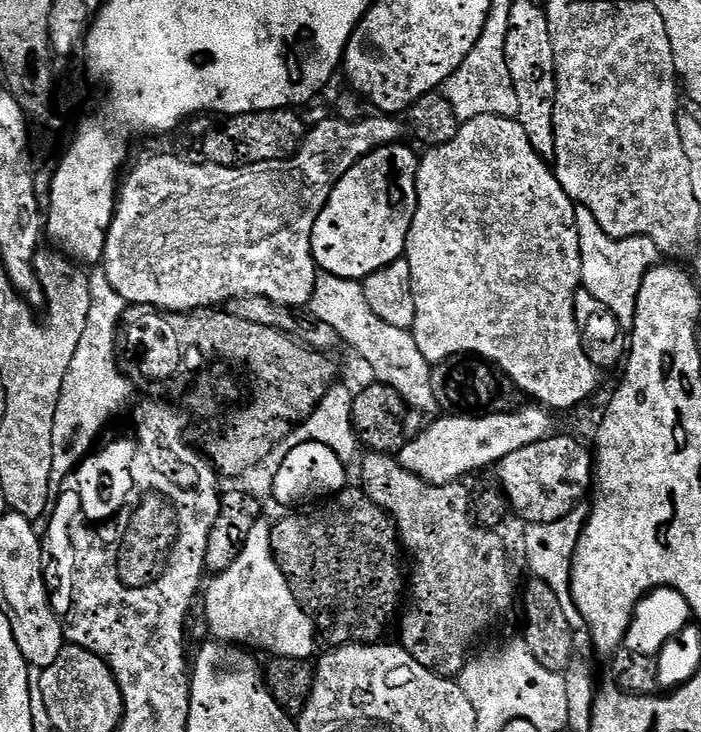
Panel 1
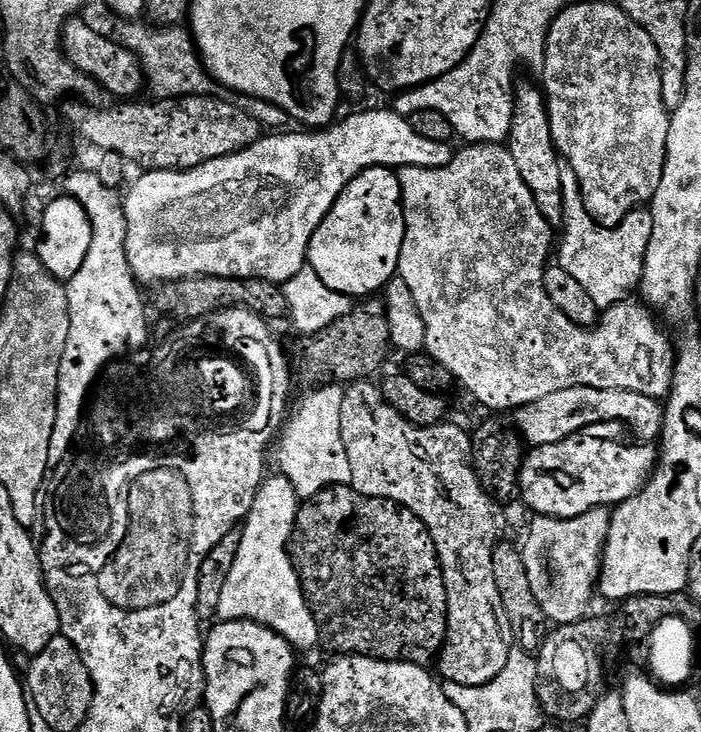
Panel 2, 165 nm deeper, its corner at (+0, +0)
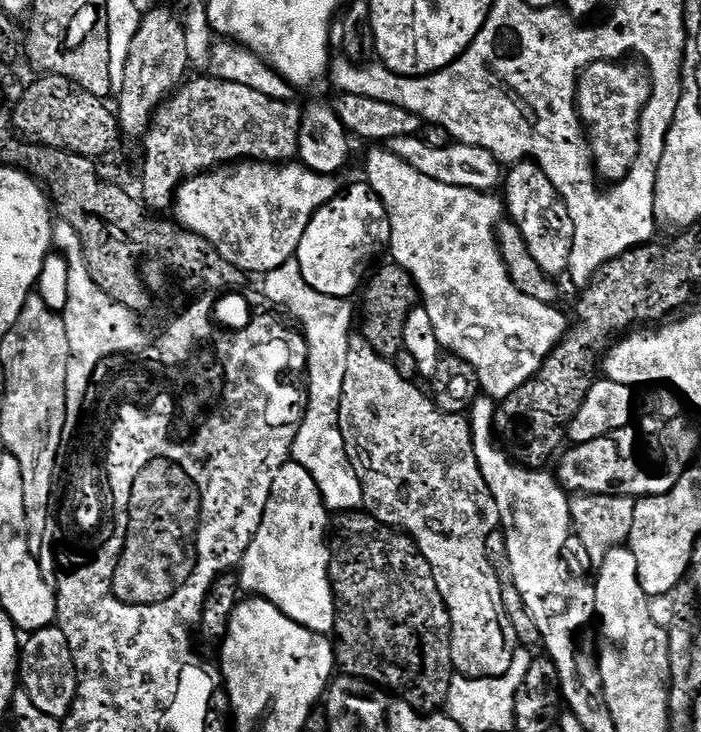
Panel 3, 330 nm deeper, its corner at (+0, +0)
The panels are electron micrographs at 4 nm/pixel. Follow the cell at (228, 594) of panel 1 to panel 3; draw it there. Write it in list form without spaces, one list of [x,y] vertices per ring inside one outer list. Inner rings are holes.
[[[294,462],[286,463],[274,478],[272,493],[264,511],[262,522],[238,565],[241,589],[249,597],[269,600],[286,618],[298,622],[315,632],[332,634],[336,631],[336,595],[332,592],[330,570],[330,513],[324,504],[322,494],[302,466]]]

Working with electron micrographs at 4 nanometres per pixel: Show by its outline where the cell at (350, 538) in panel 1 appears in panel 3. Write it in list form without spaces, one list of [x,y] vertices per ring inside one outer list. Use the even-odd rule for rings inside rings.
[[[357,510],[335,517],[330,528],[330,578],[332,592],[336,595],[336,631],[334,633],[334,647],[336,649],[336,663],[339,671],[345,676],[352,676],[355,680],[363,680],[381,690],[387,690],[397,697],[406,698],[408,705],[421,714],[436,714],[447,705],[450,694],[450,682],[454,675],[452,666],[452,623],[448,607],[444,605],[442,594],[438,594],[438,582],[434,582],[434,574],[430,562],[426,562],[424,555],[418,550],[415,540],[403,530],[391,528],[368,515],[367,511]]]

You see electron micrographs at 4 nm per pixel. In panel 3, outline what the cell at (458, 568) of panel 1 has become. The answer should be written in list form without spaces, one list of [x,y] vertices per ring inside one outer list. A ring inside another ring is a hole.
[[[352,334],[348,337],[348,353],[346,354],[346,382],[342,382],[342,398],[340,399],[340,428],[342,442],[346,446],[346,454],[358,474],[358,482],[362,482],[364,508],[368,515],[378,522],[388,524],[391,528],[403,530],[415,540],[418,550],[430,562],[434,582],[438,582],[438,594],[442,594],[444,605],[448,607],[452,623],[452,666],[459,675],[470,676],[473,680],[485,680],[506,674],[510,670],[510,662],[514,662],[514,654],[518,641],[514,634],[514,626],[510,626],[510,618],[506,614],[506,606],[502,606],[502,590],[498,586],[498,574],[494,574],[494,566],[490,566],[486,554],[486,538],[500,528],[498,502],[494,494],[490,494],[490,486],[486,486],[486,478],[482,478],[482,470],[478,466],[478,458],[474,454],[472,441],[472,425],[463,415],[454,412],[443,412],[437,408],[436,401],[427,391],[419,388],[419,383],[402,378],[392,364],[391,359],[377,356],[374,346],[370,346],[363,334]]]

